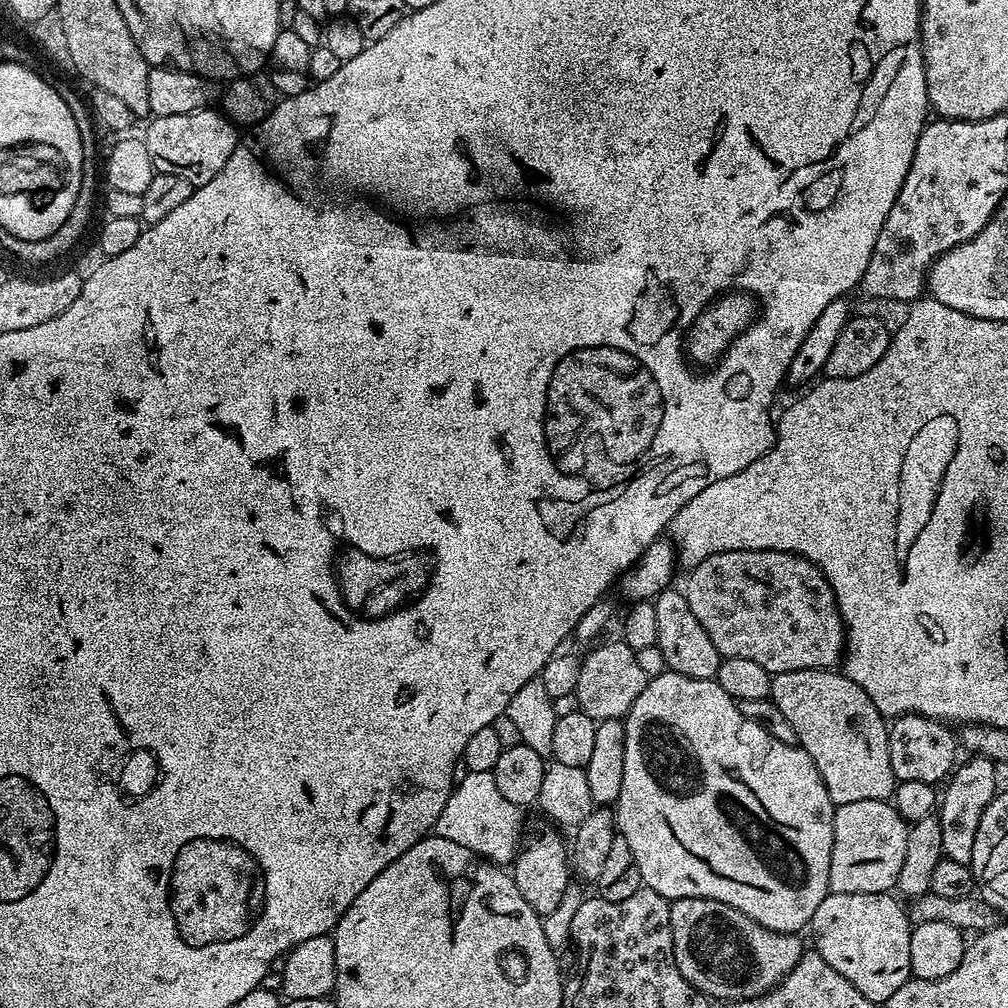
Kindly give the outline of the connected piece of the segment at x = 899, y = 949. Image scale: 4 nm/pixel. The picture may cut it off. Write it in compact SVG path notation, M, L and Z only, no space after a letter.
M829 891L826 898L822 898L822 906L814 910L814 918L810 925L810 933L816 939L814 951L846 982L850 982L866 998L872 1000L873 1005L883 1005L889 1000L912 976L910 966L910 934L913 925L908 919L905 905L900 905L893 897L895 895L887 892L882 893L836 893Z

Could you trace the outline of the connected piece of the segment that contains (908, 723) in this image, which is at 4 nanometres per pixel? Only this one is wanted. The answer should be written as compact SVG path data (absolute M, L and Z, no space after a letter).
M909 714L897 716L888 730L890 766L894 766L897 781L926 782L936 786L947 781L957 767L958 740L947 723L932 720L929 716Z

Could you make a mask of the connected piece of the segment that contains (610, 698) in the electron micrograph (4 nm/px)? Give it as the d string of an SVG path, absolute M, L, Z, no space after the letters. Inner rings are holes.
M616 638L609 644L599 644L589 647L588 653L583 653L575 693L580 703L580 711L585 712L590 719L597 722L618 720L628 715L634 706L634 698L642 694L650 677L642 674L636 651L624 643L623 639ZM596 646L597 648L594 648Z

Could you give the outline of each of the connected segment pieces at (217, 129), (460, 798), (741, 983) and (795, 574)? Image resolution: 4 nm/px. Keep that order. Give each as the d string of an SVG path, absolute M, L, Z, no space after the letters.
M212 108L186 114L157 116L148 122L148 129L142 133L142 139L146 150L150 150L150 162L156 171L178 174L178 178L186 178L186 182L190 182L193 189L208 184L210 178L214 178L214 174L218 174L222 166L226 166L238 143L237 125L223 111Z
M465 771L463 775L455 781L446 806L442 806L442 814L438 814L435 835L458 842L458 846L466 846L466 850L476 852L493 864L511 865L522 844L520 831L524 828L525 809L506 802L506 798L498 794L498 782L494 782L491 772Z
M682 898L671 901L671 906L672 956L678 970L686 982L713 1001L765 996L771 988L777 988L804 957L806 945L799 935L764 928L734 910L734 906L710 898Z
M730 550L706 558L706 562L702 562L698 567L691 569L687 576L688 585L683 585L682 588L684 596L690 602L690 610L694 610L694 618L698 618L698 622L702 622L702 630L706 630L706 634L710 634L710 642L714 642L714 646L720 652L721 657L746 658L750 662L758 662L758 666L762 666L762 670L766 670L770 674L789 672L790 670L810 670L811 668L832 670L841 663L846 651L844 619L840 616L828 579L824 577L818 565L811 564L806 558L782 550Z

